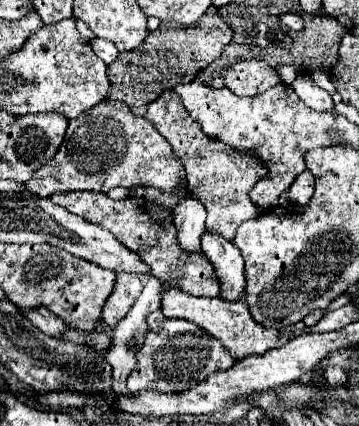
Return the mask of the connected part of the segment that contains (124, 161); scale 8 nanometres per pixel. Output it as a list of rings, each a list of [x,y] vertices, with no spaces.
[[[102,100],[78,118],[70,120],[62,146],[56,156],[34,174],[28,182],[28,190],[36,196],[50,198],[50,194],[56,192],[108,192],[116,186],[156,186],[164,192],[172,192],[178,190],[180,184],[186,184],[184,166],[172,152],[166,138],[154,130],[152,122],[130,114],[130,108],[124,102]]]

